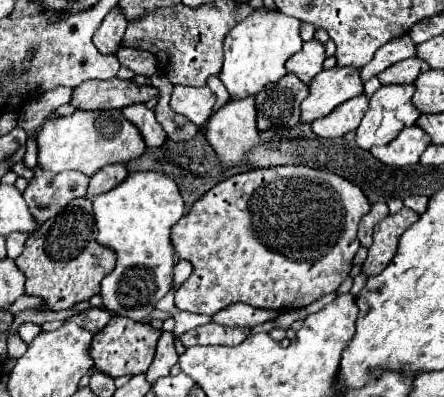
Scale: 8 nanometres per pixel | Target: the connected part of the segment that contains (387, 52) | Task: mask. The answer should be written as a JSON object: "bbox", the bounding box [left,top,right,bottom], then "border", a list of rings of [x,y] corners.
{"bbox":[362,35,416,81],"border":[[[410,35],[396,37],[396,39],[392,39],[390,43],[382,45],[382,47],[376,51],[374,59],[372,59],[368,65],[362,67],[362,81],[368,81],[370,77],[378,75],[380,71],[388,69],[390,65],[394,65],[394,63],[398,63],[398,61],[404,61],[404,59],[408,59],[408,57],[414,57],[414,55],[416,55],[416,45],[412,43]]]}

